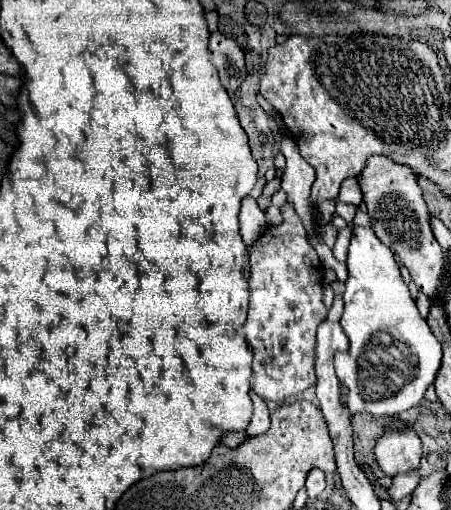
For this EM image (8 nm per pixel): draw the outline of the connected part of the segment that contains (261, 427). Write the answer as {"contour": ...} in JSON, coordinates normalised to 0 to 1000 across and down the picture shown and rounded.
{"contour":[[[557,769],[557,784],[565,796],[565,812],[561,812],[561,824],[552,827],[543,851],[548,855],[574,855],[574,851],[588,851],[596,839],[596,800],[592,800],[588,784],[574,780],[565,769]]]}

